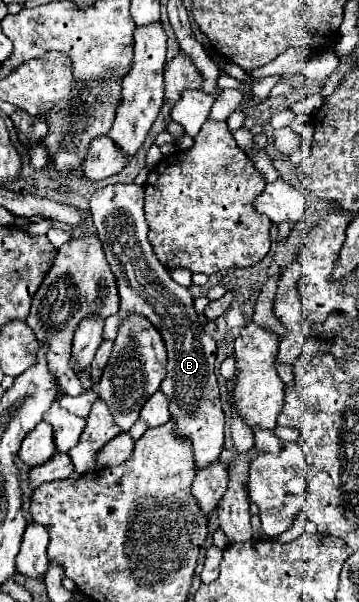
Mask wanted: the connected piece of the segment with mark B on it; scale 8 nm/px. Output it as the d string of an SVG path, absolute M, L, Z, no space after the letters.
M114 184L106 186L102 190L96 190L90 198L90 214L92 220L98 228L98 238L104 246L104 254L114 270L114 276L118 280L118 294L120 294L120 312L114 314L104 322L104 340L114 340L116 338L116 328L118 324L130 314L138 312L146 316L164 336L166 350L168 350L168 374L162 380L160 390L166 394L170 406L170 416L174 420L174 436L188 438L192 442L192 454L194 454L194 466L196 470L206 468L208 464L214 464L220 460L220 452L224 446L224 412L220 404L220 392L218 392L218 382L214 374L214 352L216 352L216 342L214 338L206 336L202 330L202 324L198 320L198 312L194 310L194 298L186 286L176 284L170 276L168 270L162 268L158 262L152 244L148 242L148 224L144 218L144 188L136 184Z

